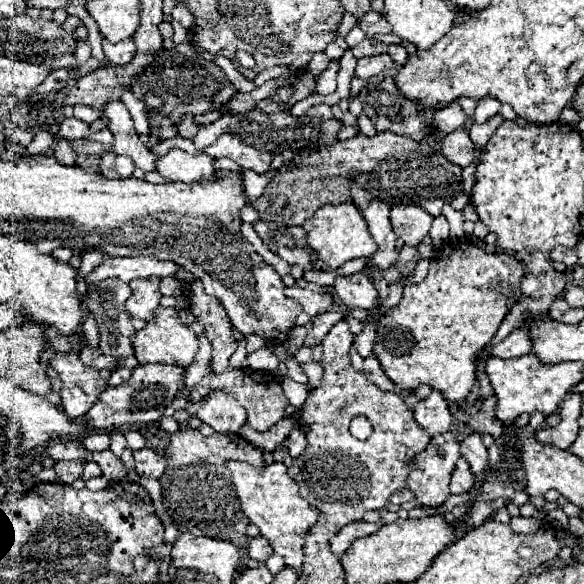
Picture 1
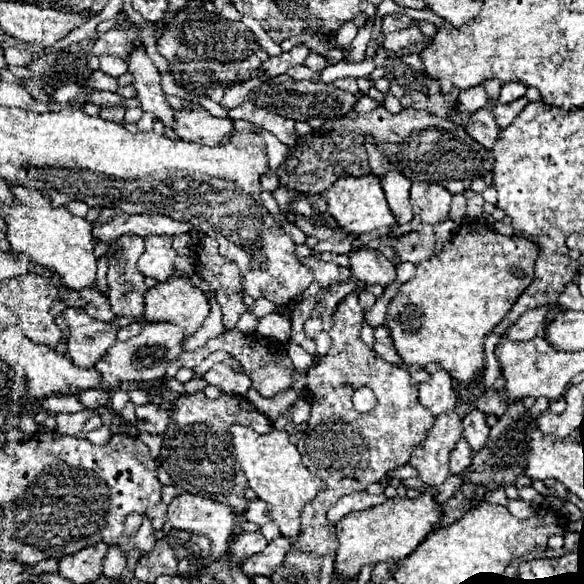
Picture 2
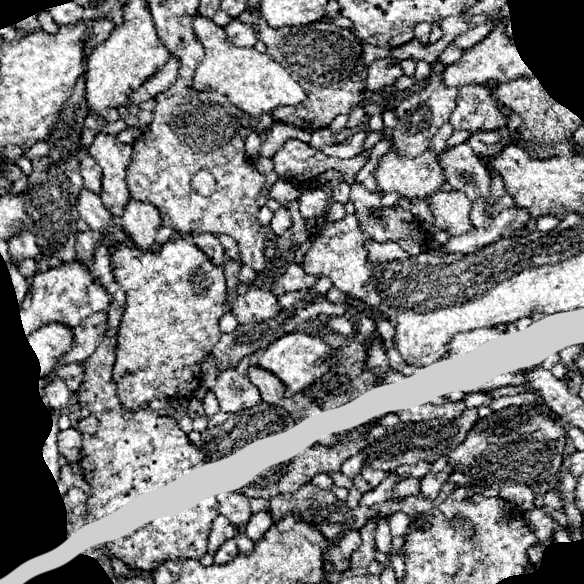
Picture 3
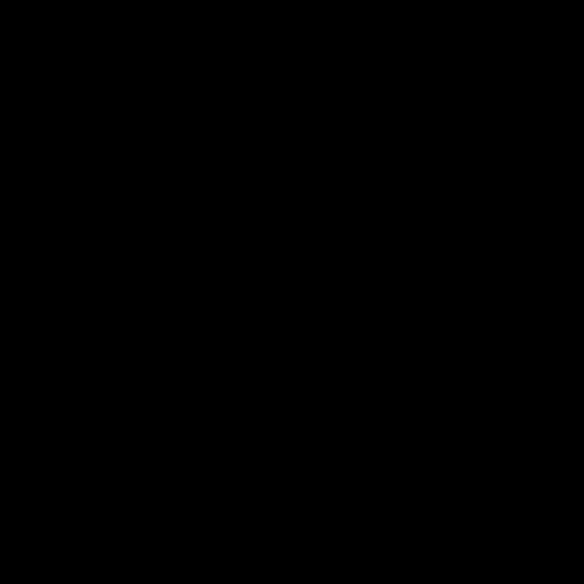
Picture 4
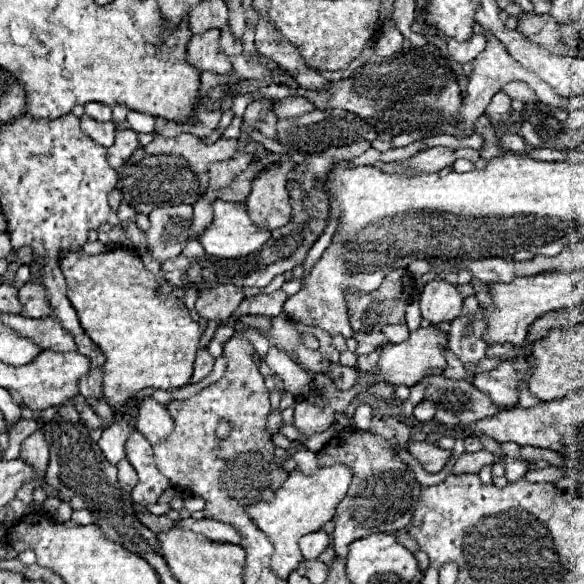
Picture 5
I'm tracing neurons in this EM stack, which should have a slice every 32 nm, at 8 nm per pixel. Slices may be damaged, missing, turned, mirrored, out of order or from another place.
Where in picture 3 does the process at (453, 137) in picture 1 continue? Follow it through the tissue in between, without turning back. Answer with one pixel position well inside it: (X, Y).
(236, 508)

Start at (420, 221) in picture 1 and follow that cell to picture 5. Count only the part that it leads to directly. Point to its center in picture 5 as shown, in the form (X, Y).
(169, 227)

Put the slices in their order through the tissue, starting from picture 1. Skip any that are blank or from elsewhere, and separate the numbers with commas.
1, 2, 3, 5

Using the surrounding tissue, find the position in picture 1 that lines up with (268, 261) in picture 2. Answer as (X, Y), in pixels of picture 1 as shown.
(254, 296)

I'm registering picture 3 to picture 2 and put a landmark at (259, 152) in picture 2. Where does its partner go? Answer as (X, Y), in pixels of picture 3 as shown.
(409, 353)

